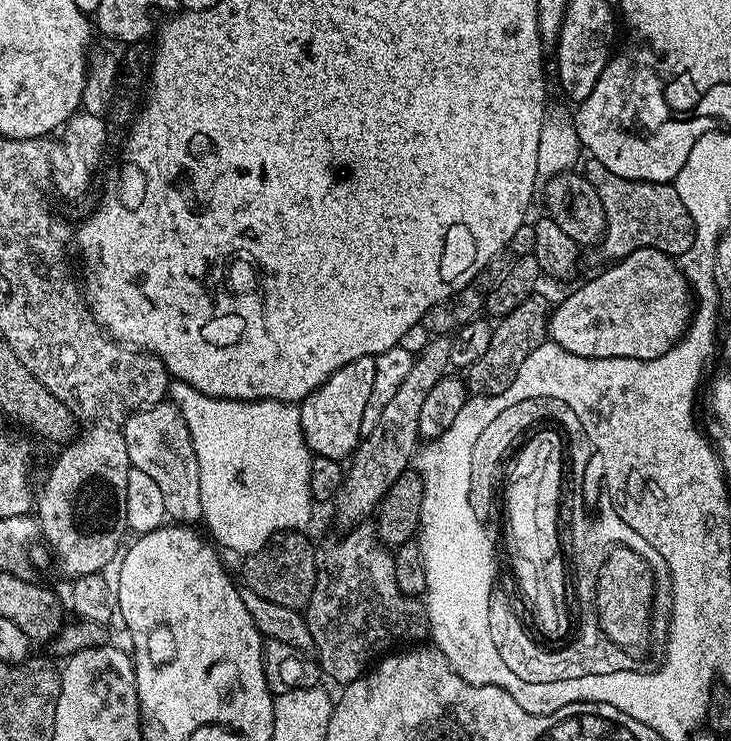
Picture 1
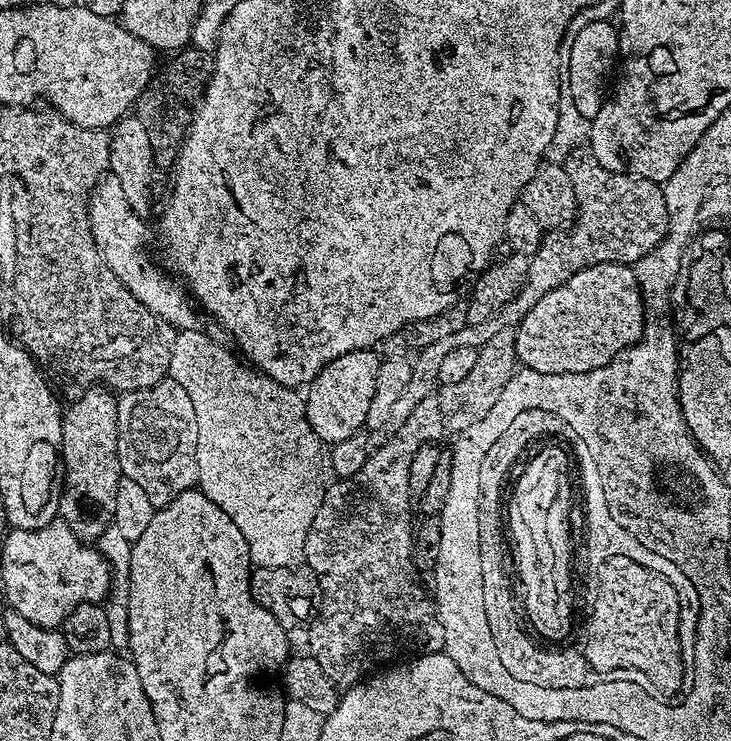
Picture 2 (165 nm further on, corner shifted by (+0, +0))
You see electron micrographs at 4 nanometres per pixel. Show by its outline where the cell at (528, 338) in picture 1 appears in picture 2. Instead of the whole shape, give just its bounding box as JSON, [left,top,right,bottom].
[303,328,518,690]

